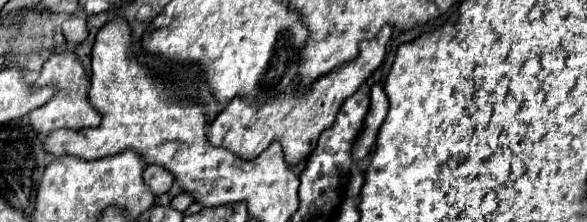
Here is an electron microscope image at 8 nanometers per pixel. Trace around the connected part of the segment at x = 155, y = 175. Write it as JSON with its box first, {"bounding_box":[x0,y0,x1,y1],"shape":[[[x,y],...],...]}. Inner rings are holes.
{"bounding_box":[144,165,174,195],"shape":[[[150,165],[144,171],[144,181],[148,183],[148,187],[152,189],[154,195],[162,195],[162,193],[170,191],[174,177],[166,169],[162,169],[162,165]]]}

